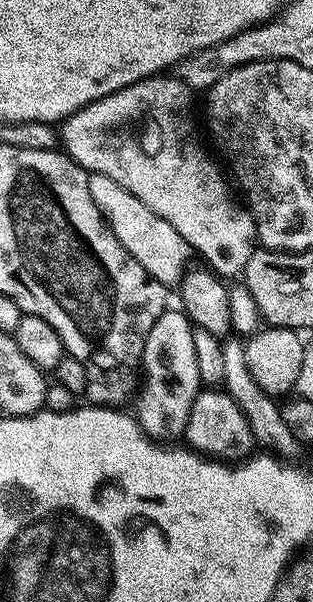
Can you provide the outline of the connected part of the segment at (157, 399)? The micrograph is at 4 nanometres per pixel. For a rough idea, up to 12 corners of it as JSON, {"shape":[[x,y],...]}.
{"shape":[[166,309],[145,342],[135,418],[180,440],[203,387],[193,324]]}

